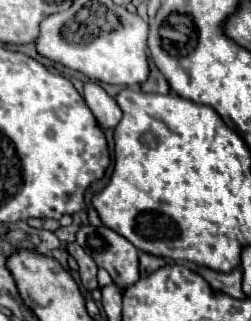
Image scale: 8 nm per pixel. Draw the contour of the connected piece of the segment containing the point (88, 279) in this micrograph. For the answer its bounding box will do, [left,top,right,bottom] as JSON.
[67,242,99,292]

